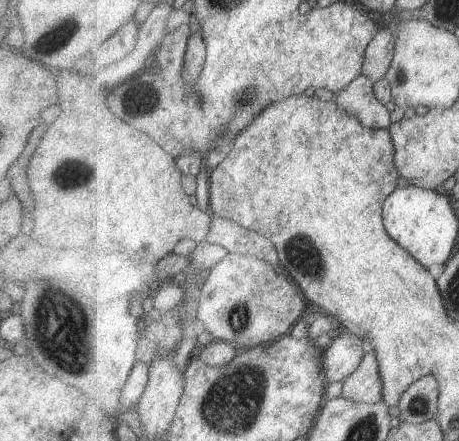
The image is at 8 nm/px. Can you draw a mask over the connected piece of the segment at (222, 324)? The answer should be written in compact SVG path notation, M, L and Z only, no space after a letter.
M230 254L209 271L200 294L198 318L214 339L229 341L243 349L269 345L288 334L306 305L300 291L276 269L250 256Z

